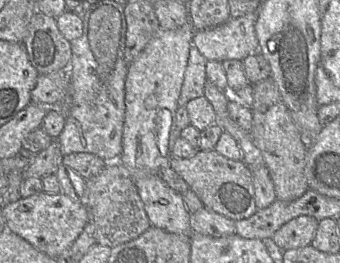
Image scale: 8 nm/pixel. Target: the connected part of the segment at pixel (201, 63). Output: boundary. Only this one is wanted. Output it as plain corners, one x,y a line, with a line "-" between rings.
192,45
189,51
188,63
178,99
179,107
186,107
186,104
190,100
204,95
204,87
207,80
206,62
207,60
199,50

